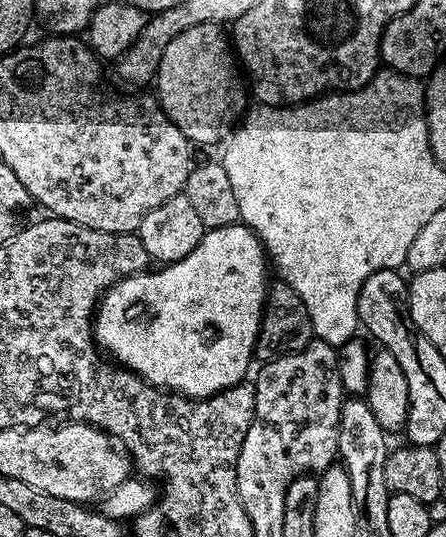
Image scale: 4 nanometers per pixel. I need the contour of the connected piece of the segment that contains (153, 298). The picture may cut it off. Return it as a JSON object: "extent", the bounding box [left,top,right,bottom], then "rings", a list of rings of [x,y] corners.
{"extent":[93,221,269,399],"rings":[[[240,221],[233,225],[212,227],[204,230],[197,249],[193,249],[193,253],[189,253],[189,257],[155,269],[159,271],[148,269],[139,272],[138,275],[125,277],[120,283],[115,284],[115,286],[106,291],[102,299],[99,300],[97,314],[93,320],[96,344],[106,354],[108,351],[112,355],[108,356],[116,364],[122,365],[126,370],[140,375],[145,382],[151,383],[164,391],[169,391],[177,395],[185,395],[188,399],[207,399],[210,395],[215,395],[219,391],[236,387],[238,383],[242,383],[248,378],[247,370],[250,369],[251,363],[253,364],[255,342],[259,336],[259,326],[263,320],[263,307],[267,304],[267,292],[269,290],[267,267],[269,271],[269,260],[266,251],[263,249],[263,242],[243,222]]]}

